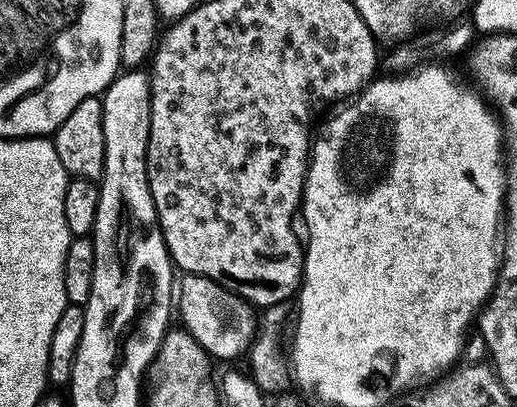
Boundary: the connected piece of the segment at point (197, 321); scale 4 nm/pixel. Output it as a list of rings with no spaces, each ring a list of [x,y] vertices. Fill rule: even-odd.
[[[185,274],[180,277],[179,320],[181,316],[184,331],[191,333],[195,342],[199,342],[201,349],[214,361],[237,360],[240,356],[242,359],[249,352],[259,331],[258,317],[253,315],[254,309],[246,306],[226,285],[202,276]]]

